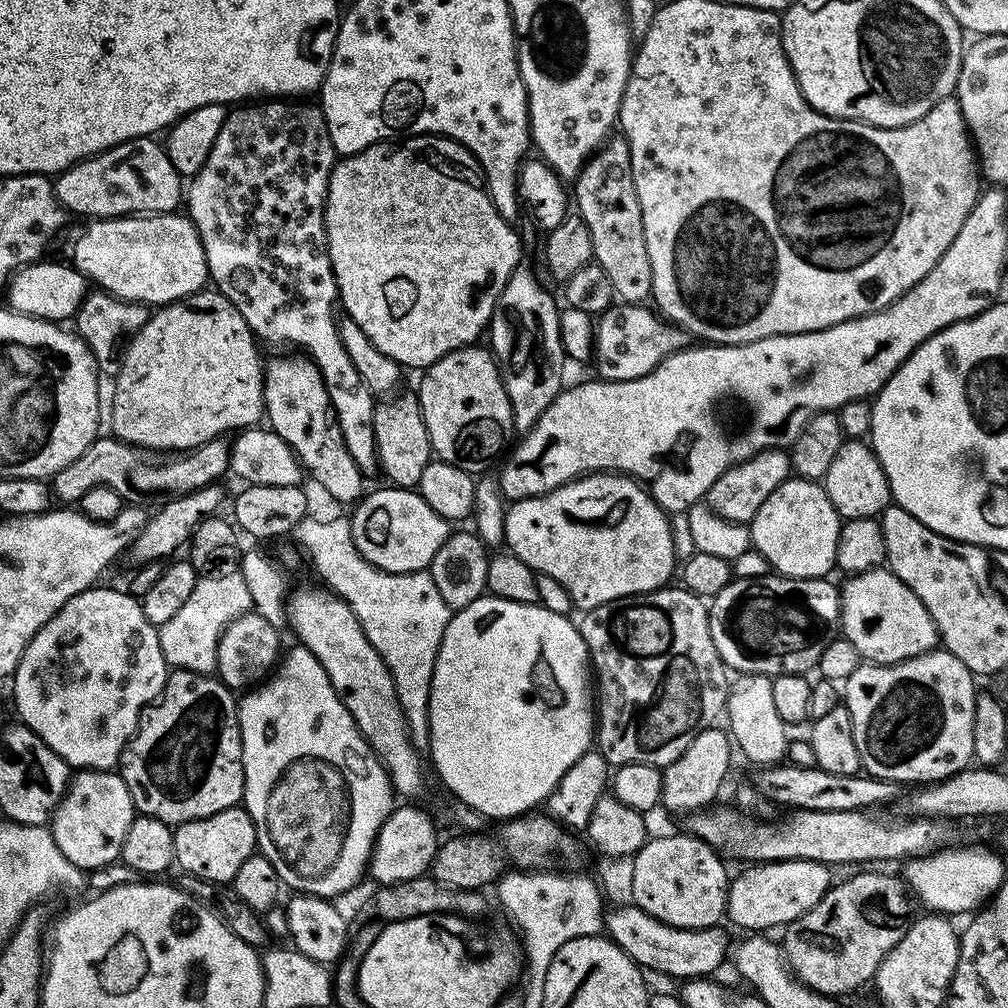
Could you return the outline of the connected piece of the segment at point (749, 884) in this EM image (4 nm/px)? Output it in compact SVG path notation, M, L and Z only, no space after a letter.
M813 860L756 862L745 868L741 876L731 877L726 916L748 934L764 934L767 928L792 925L802 914L814 910L834 883L833 869Z

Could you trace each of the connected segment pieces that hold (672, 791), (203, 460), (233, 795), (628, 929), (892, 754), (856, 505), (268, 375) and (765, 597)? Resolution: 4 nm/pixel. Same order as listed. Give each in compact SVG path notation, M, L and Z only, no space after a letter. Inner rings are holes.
M713 726L702 730L686 750L672 764L662 770L662 794L660 804L668 812L684 812L691 814L699 812L717 803L716 795L728 776L728 767L732 764L734 741L723 727ZM721 728L721 729L720 729Z
M104 434L96 439L70 466L62 466L50 480L50 492L64 506L79 502L87 492L95 488L113 488L121 501L128 506L151 506L175 500L207 484L217 483L223 472L229 471L228 463L232 445L227 439L207 440L187 452L157 454L151 450L135 448L125 440Z
M178 668L168 673L168 681L160 695L140 713L140 721L134 733L128 740L127 746L122 750L118 771L120 777L126 782L126 790L130 790L130 798L134 802L137 813L150 818L158 818L169 826L185 824L198 818L210 818L210 814L218 814L222 810L230 810L237 807L244 798L244 755L242 754L242 738L240 737L240 714L238 700L233 689L227 688L223 680L212 674L202 672L187 672L184 668Z
M628 902L625 908L614 909L613 912L611 909L606 916L608 939L615 942L635 964L639 964L641 969L647 970L649 973L652 971L661 972L664 976L677 976L677 981L680 982L711 977L723 966L727 956L729 959L730 944L728 948L728 936L722 929L723 927L720 926L715 928L675 928L650 914L646 914L646 910L637 908L632 902Z
M933 650L927 652L925 656L915 656L909 660L904 660L901 664L873 664L871 662L861 663L850 678L842 684L842 704L848 709L850 722L854 726L854 742L858 745L858 754L863 771L869 776L877 776L880 780L895 780L901 786L928 786L933 782L944 780L947 776L952 776L956 772L961 772L963 768L969 767L973 763L974 757L974 706L976 705L976 694L978 691L977 677L954 654L943 650Z
M845 439L844 445L834 454L830 470L826 470L822 485L833 503L834 510L844 520L854 518L876 518L893 503L892 491L886 474L880 465L880 459L871 443L864 440Z
M303 354L292 355L296 356L276 356L264 364L264 416L278 438L291 446L309 477L313 476L334 499L347 506L355 505L365 495L366 477L350 458L346 442L342 442L342 430L334 419L328 391L315 362Z
M767 574L756 579L733 578L726 586L726 590L722 590L717 596L711 597L710 607L708 609L710 638L714 638L714 646L722 658L725 668L736 674L766 676L769 678L785 676L786 674L802 676L811 673L811 668L813 671L813 669L819 665L822 654L826 650L826 646L830 646L830 642L837 639L842 632L840 626L840 588L837 587L837 585L832 585L830 581L831 579L828 578L821 578L819 580L795 580L789 576L782 576L779 574Z

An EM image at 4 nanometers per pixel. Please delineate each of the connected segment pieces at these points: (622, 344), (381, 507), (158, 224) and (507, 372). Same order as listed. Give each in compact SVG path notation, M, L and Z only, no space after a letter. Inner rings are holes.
M613 303L594 328L594 365L602 380L633 380L653 372L667 356L689 343L689 333L661 318L644 304Z
M395 486L383 487L377 492L369 491L351 509L352 541L358 554L384 572L406 574L427 570L434 554L442 550L442 542L446 542L450 534L449 521L435 513L419 491Z
M137 214L115 218L96 218L76 240L71 263L93 285L117 296L119 300L133 300L136 304L163 306L175 304L201 291L209 283L208 263L200 235L192 221L184 214Z
M517 266L510 274L502 294L492 311L492 322L488 325L486 332L492 335L490 351L496 358L496 365L500 367L500 377L504 383L506 394L510 398L512 407L512 427L517 433L529 432L542 418L546 406L554 402L554 398L562 391L564 380L564 364L566 357L562 338L560 337L560 313L561 309L556 308L556 300L540 285L540 280L525 266Z

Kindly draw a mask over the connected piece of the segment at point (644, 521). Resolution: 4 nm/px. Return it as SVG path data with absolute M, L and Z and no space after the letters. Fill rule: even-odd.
M589 472L541 496L513 500L504 517L507 551L566 586L580 610L656 592L678 568L669 513L641 481L619 472Z

